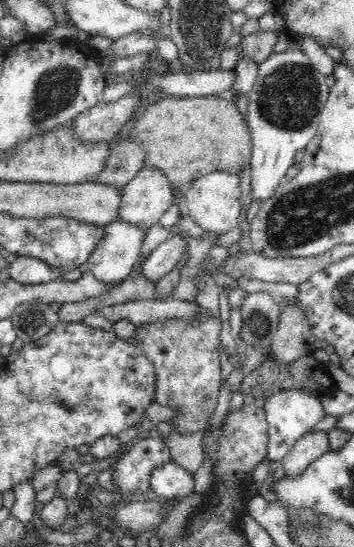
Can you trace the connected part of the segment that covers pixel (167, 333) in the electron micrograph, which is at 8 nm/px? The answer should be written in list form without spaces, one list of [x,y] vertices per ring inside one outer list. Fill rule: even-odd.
[[[206,314],[198,323],[165,321],[139,326],[139,334],[130,341],[154,361],[158,371],[157,403],[181,409],[180,418],[170,420],[181,434],[207,428],[208,419],[214,414],[220,388],[219,345],[222,320]]]

